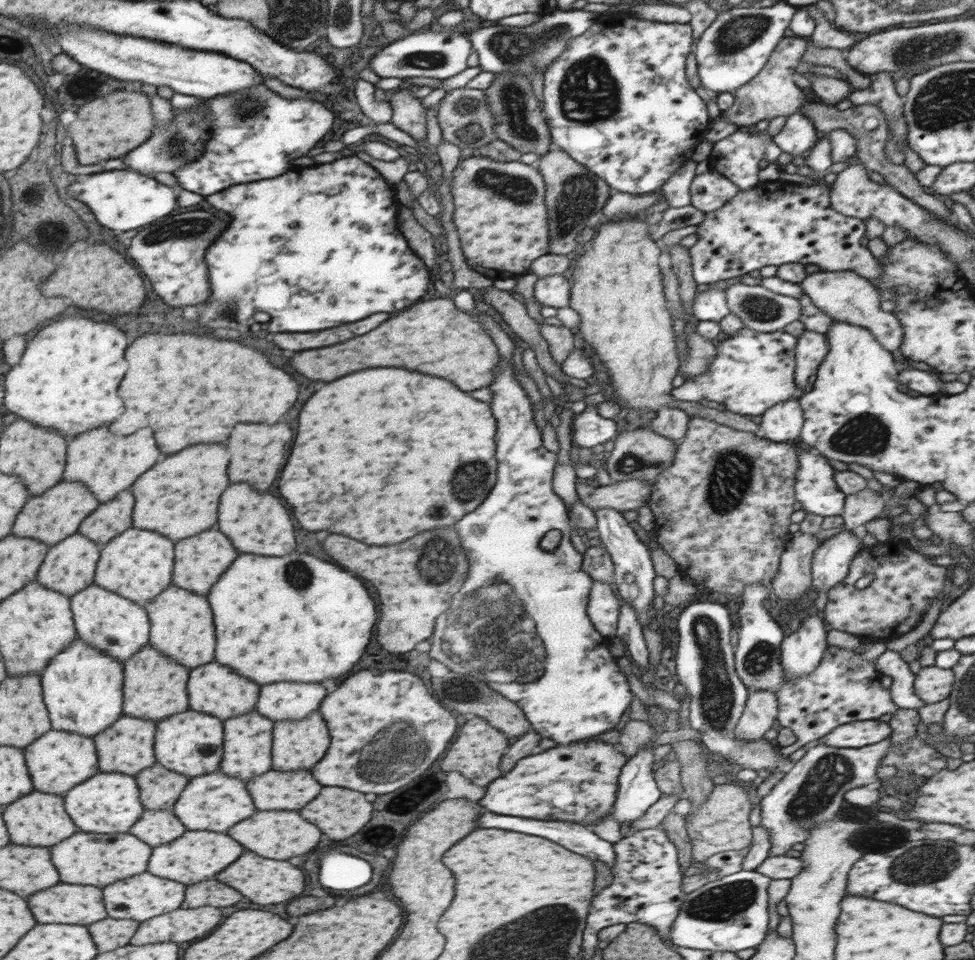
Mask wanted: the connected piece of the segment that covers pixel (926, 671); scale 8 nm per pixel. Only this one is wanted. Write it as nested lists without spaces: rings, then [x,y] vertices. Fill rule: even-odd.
[[[924,666],[915,674],[913,689],[926,705],[934,704],[949,698],[955,681],[951,669],[944,670],[938,666]]]

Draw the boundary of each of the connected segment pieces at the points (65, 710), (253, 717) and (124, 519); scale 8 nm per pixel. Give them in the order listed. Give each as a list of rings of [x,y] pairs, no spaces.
[[[77,636],[41,673],[51,728],[95,738],[123,714],[123,663]]]
[[[257,710],[250,713],[241,714],[234,718],[224,721],[224,760],[219,766],[219,770],[224,774],[236,774],[236,778],[251,781],[256,776],[266,774],[272,766],[272,745],[273,745],[273,726],[274,722],[262,716]]]
[[[126,490],[124,494],[120,494],[120,498],[100,503],[100,510],[96,509],[96,514],[92,514],[88,522],[84,522],[84,530],[78,529],[77,532],[100,546],[106,545],[132,526],[132,508],[134,496],[130,494],[130,490]]]

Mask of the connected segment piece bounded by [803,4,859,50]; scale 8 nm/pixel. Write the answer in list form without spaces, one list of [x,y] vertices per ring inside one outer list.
[[[815,4],[803,9],[807,10],[809,16],[816,23],[814,32],[808,38],[810,44],[813,44],[813,46],[844,50],[847,47],[851,47],[858,40],[859,36],[857,34],[832,28],[830,21],[824,17],[822,10],[818,9]]]

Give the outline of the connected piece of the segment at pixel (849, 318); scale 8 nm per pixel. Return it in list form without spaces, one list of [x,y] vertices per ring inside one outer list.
[[[853,270],[838,272],[818,271],[807,275],[799,283],[801,289],[822,312],[834,320],[867,328],[876,340],[891,353],[899,350],[903,339],[903,326],[894,313],[880,309],[880,291],[871,281]]]

